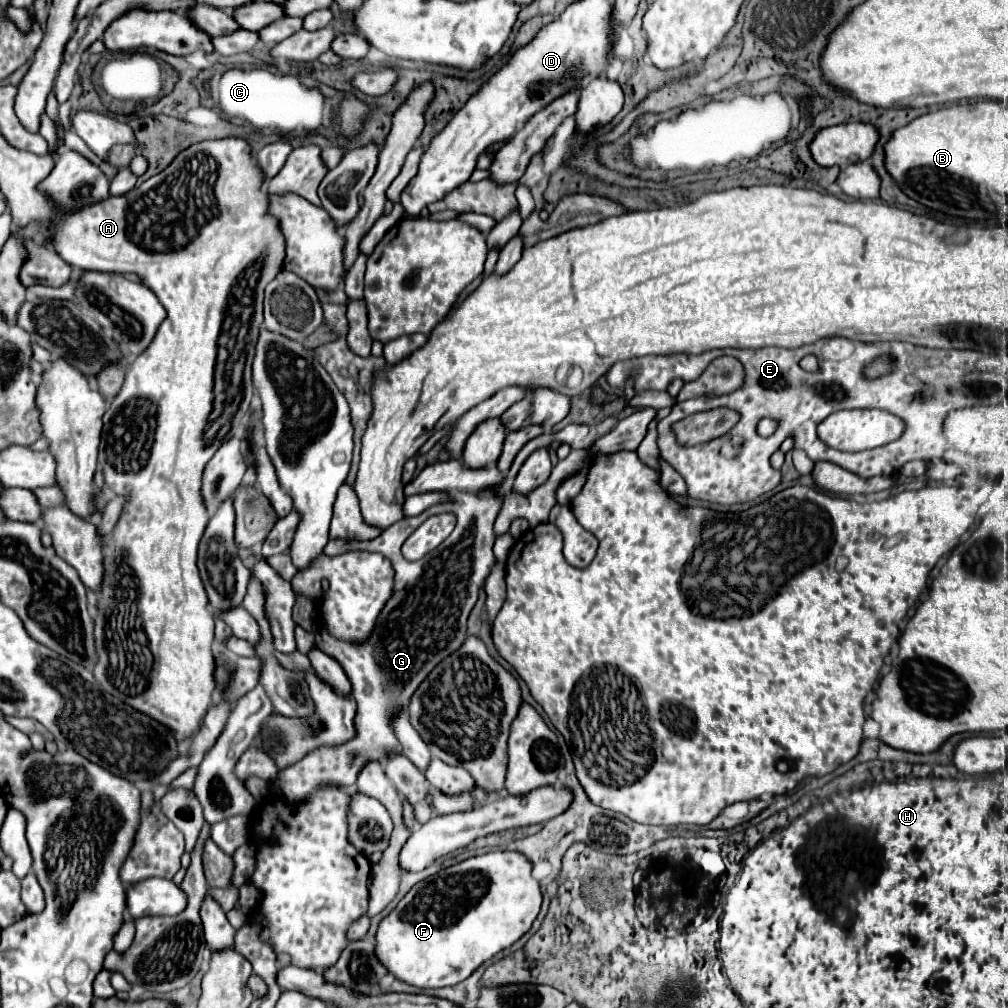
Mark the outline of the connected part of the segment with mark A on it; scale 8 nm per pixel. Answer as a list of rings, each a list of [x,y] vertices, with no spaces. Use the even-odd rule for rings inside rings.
[[[224,138],[224,140],[208,140],[200,144],[192,144],[190,148],[182,150],[176,160],[162,172],[146,180],[144,184],[136,186],[132,192],[124,196],[110,196],[104,202],[98,202],[94,206],[88,206],[84,210],[78,210],[76,214],[58,214],[58,220],[54,222],[54,238],[52,246],[54,250],[70,264],[78,268],[92,268],[92,270],[102,270],[102,272],[116,272],[116,274],[130,274],[136,272],[142,278],[142,284],[154,290],[158,296],[160,304],[166,308],[166,320],[160,324],[154,340],[150,342],[148,350],[144,354],[136,356],[132,366],[126,372],[124,386],[120,388],[120,394],[116,394],[112,406],[104,414],[104,428],[102,428],[102,442],[100,442],[100,454],[98,454],[98,464],[104,470],[104,482],[116,492],[116,494],[126,494],[130,496],[130,504],[126,506],[126,512],[120,516],[120,522],[112,534],[112,538],[104,544],[104,584],[102,584],[102,594],[98,596],[98,614],[94,618],[96,622],[96,652],[98,652],[98,664],[94,668],[96,680],[102,684],[102,688],[120,698],[122,702],[130,704],[132,708],[152,716],[154,720],[166,724],[172,732],[176,732],[178,740],[186,740],[192,736],[200,720],[212,702],[214,696],[214,656],[212,656],[212,642],[214,642],[214,616],[208,612],[208,596],[204,590],[204,584],[200,582],[198,566],[196,566],[196,554],[198,554],[198,544],[204,534],[204,526],[208,526],[208,512],[202,504],[200,498],[200,478],[206,462],[214,456],[214,452],[234,436],[242,436],[244,432],[244,418],[250,412],[250,400],[252,400],[252,358],[254,358],[254,346],[256,338],[262,326],[262,298],[264,298],[264,288],[266,284],[276,278],[276,274],[282,270],[284,262],[284,236],[278,230],[278,224],[274,218],[268,216],[268,198],[262,192],[264,176],[254,164],[250,156],[250,146],[240,140],[240,138]],[[222,334],[222,344],[224,344],[224,356],[238,354],[236,362],[232,362],[232,370],[236,370],[236,378],[232,372],[232,386],[234,394],[228,398],[228,408],[218,408],[216,410],[216,358],[218,358],[218,342]]]

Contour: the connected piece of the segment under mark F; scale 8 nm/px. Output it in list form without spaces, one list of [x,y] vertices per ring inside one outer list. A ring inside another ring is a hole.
[[[486,852],[466,858],[414,884],[376,930],[376,958],[386,970],[418,988],[446,988],[466,980],[480,964],[524,936],[540,912],[542,892],[532,878],[532,864],[520,852]]]

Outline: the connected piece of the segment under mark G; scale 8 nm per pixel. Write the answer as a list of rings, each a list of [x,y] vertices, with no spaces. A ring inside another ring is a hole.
[[[450,492],[452,500],[446,504],[436,504],[428,510],[424,510],[420,516],[412,516],[412,518],[402,518],[400,522],[396,522],[394,526],[386,528],[378,538],[374,538],[372,542],[360,542],[360,540],[344,540],[344,538],[336,538],[330,540],[324,548],[326,554],[340,554],[340,552],[348,552],[348,550],[372,550],[372,552],[380,552],[386,558],[392,560],[392,566],[396,570],[396,582],[394,582],[394,594],[388,600],[388,604],[384,606],[380,618],[378,618],[378,626],[374,630],[374,636],[370,642],[370,648],[366,648],[366,644],[346,644],[342,640],[332,638],[328,632],[324,630],[314,630],[316,634],[316,646],[320,650],[324,650],[328,656],[336,656],[336,662],[340,662],[344,666],[344,672],[348,674],[348,678],[352,680],[352,694],[354,700],[358,704],[358,714],[356,714],[356,730],[358,736],[354,740],[350,740],[348,744],[342,746],[334,746],[334,748],[318,748],[314,752],[310,752],[304,760],[300,760],[298,764],[286,768],[284,772],[280,772],[274,781],[273,790],[288,803],[295,803],[305,799],[308,794],[324,788],[324,786],[336,786],[336,788],[354,788],[356,784],[356,776],[360,772],[360,768],[370,762],[370,760],[380,760],[384,758],[388,752],[398,750],[398,740],[388,724],[390,714],[394,712],[394,708],[404,704],[408,706],[410,696],[414,694],[414,690],[420,686],[420,682],[430,674],[430,670],[444,660],[448,654],[452,654],[454,650],[460,648],[460,644],[466,640],[466,620],[470,610],[474,608],[476,600],[478,600],[478,590],[484,586],[486,578],[490,576],[492,568],[496,566],[496,556],[492,552],[494,546],[494,520],[500,512],[500,504],[502,498],[500,494],[492,494],[492,492],[482,492],[482,494],[462,494],[462,492]],[[442,512],[452,512],[456,514],[458,522],[454,532],[436,548],[432,550],[424,560],[420,558],[418,562],[406,562],[406,558],[402,556],[400,548],[404,544],[404,540],[430,516],[434,514],[442,514]]]

